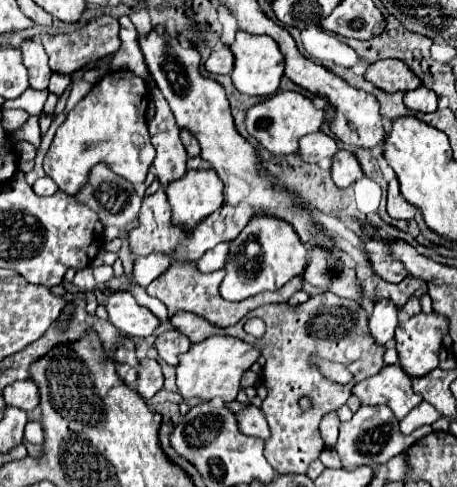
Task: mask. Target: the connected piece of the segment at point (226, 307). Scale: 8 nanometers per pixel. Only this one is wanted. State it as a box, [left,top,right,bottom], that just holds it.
[146,261,304,327]

